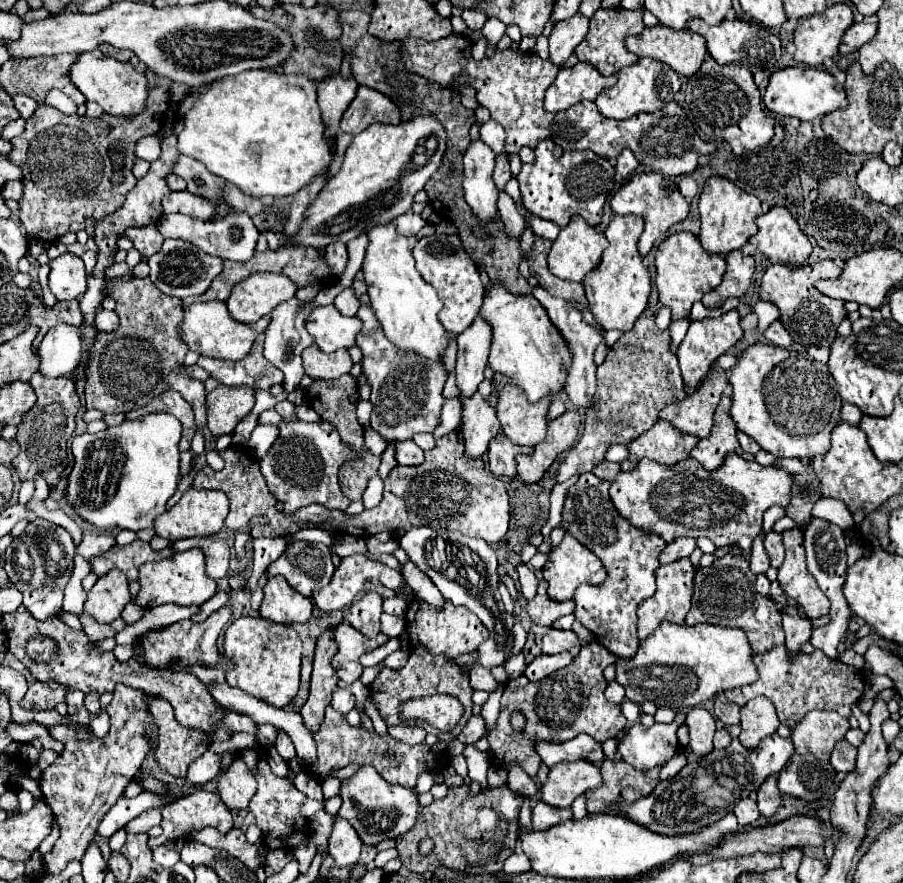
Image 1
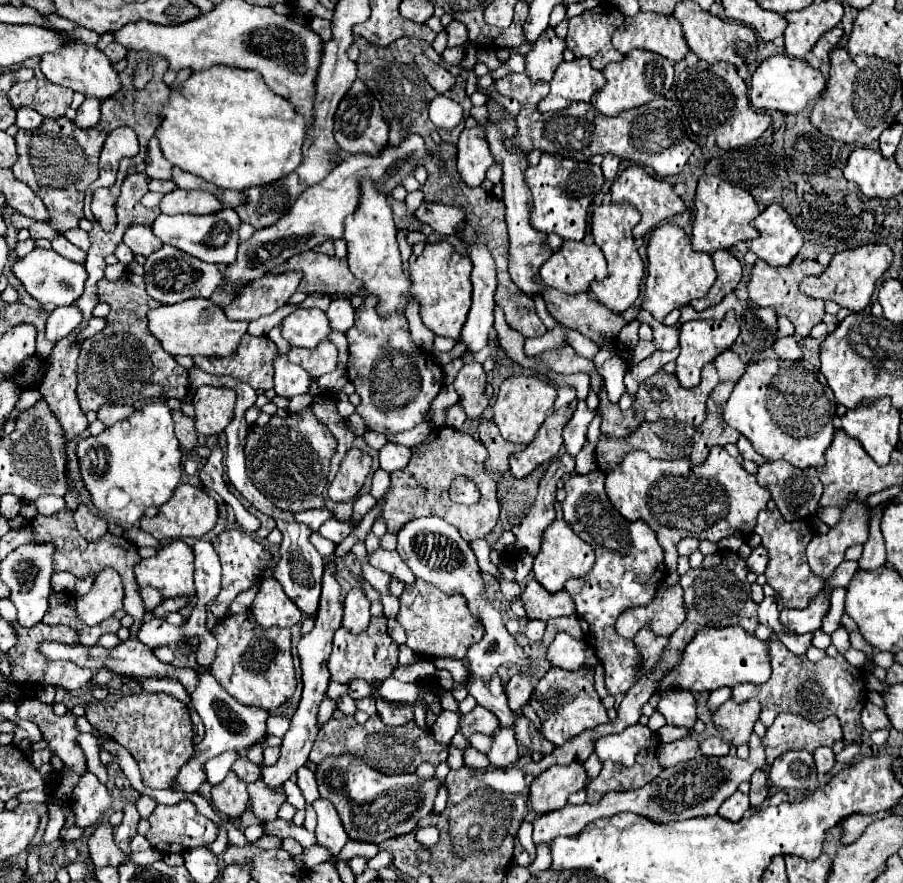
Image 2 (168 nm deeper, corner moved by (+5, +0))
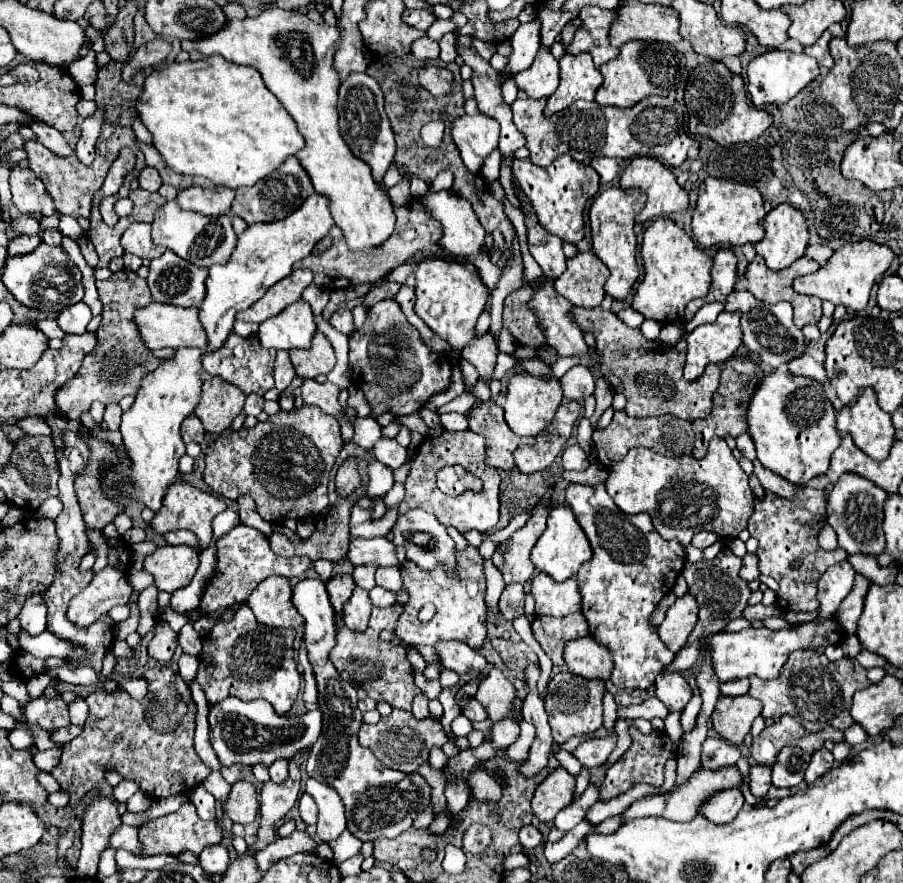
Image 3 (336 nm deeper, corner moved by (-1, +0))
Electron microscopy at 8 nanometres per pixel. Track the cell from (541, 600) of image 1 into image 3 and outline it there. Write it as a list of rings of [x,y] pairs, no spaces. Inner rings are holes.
[[[536,574],[532,580],[532,594],[536,598],[536,614],[562,618],[580,610],[580,590],[574,578],[554,582],[546,574]]]

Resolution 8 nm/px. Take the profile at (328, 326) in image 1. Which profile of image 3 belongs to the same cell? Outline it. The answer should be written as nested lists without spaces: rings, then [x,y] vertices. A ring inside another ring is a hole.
[[[298,300],[282,310],[278,316],[264,320],[258,326],[256,338],[262,348],[290,350],[290,348],[308,348],[312,334],[316,332],[314,314],[308,302]]]

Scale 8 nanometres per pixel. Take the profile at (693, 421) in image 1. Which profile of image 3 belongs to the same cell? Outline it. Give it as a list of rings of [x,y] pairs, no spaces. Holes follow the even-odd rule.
[[[574,308],[574,320],[584,332],[592,332],[596,338],[596,352],[602,358],[600,372],[612,384],[614,392],[626,396],[624,412],[634,418],[672,414],[682,420],[706,418],[712,410],[712,394],[720,384],[720,366],[708,364],[698,380],[686,382],[682,378],[684,352],[664,346],[660,342],[646,340],[640,328],[626,326],[614,312],[602,308]]]

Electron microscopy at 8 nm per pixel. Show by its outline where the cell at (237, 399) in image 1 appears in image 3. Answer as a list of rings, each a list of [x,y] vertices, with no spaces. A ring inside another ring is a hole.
[[[210,376],[208,380],[204,380],[202,400],[194,414],[200,418],[206,432],[218,436],[242,412],[244,400],[246,396],[242,394],[242,390],[238,390],[238,386],[218,376]]]

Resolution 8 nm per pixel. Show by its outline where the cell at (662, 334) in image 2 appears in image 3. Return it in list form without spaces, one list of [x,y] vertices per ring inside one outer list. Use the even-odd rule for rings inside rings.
[[[629,307],[617,313],[617,316],[628,326],[632,328],[639,328],[645,320],[644,316]]]

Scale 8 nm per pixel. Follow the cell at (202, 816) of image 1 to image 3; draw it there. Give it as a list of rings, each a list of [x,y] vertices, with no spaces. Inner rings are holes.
[[[186,802],[180,806],[180,810],[166,814],[162,818],[150,820],[148,824],[140,826],[138,832],[138,840],[140,840],[140,852],[142,856],[154,856],[154,854],[168,854],[168,856],[180,856],[182,852],[192,852],[194,856],[198,856],[202,852],[202,848],[212,846],[212,844],[220,844],[222,840],[222,828],[216,820],[202,820],[196,814],[196,806],[192,802]]]

